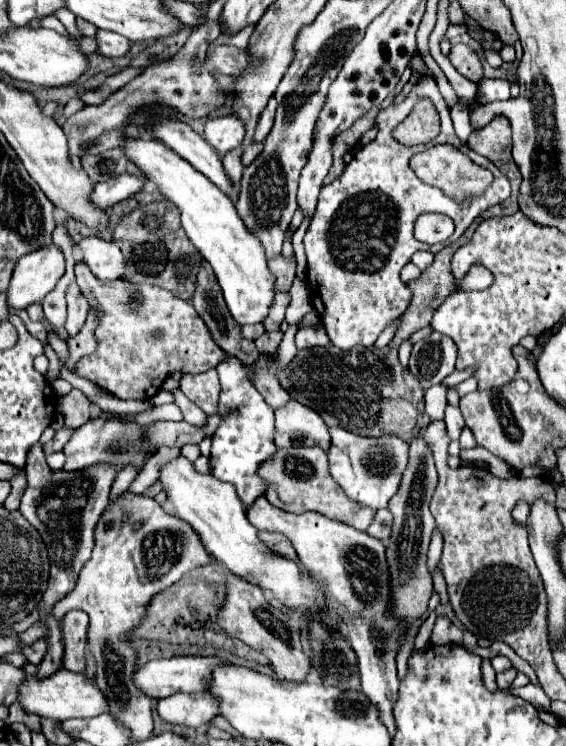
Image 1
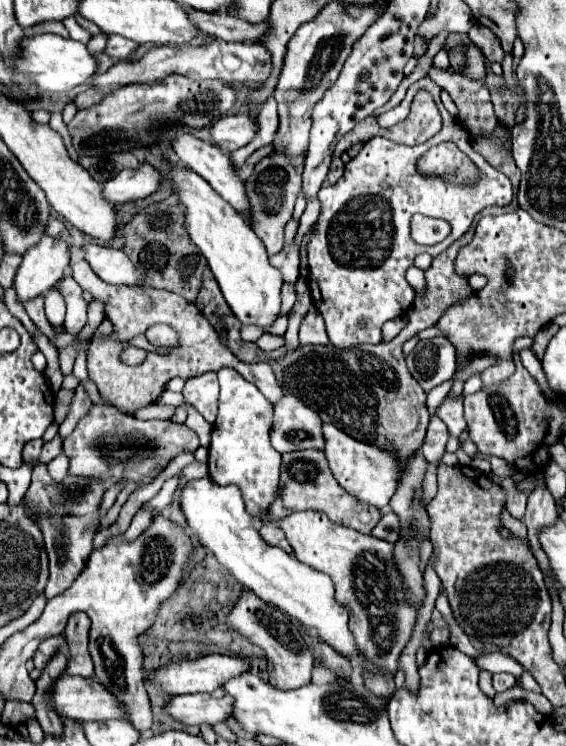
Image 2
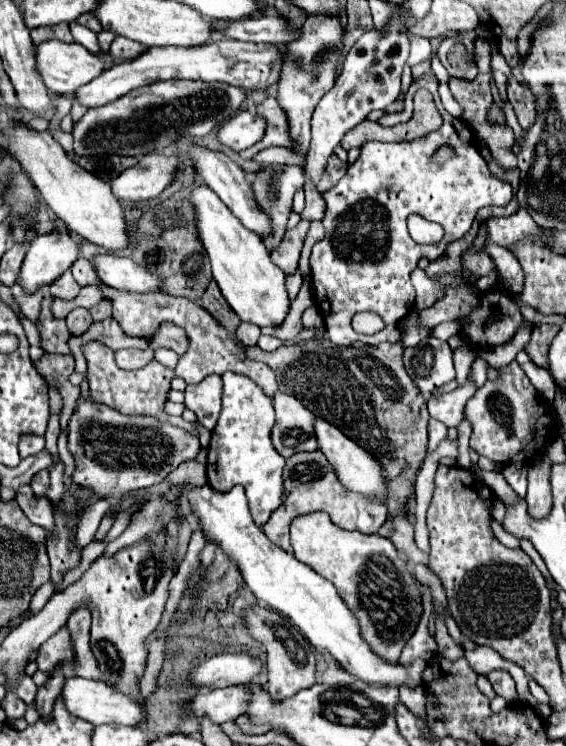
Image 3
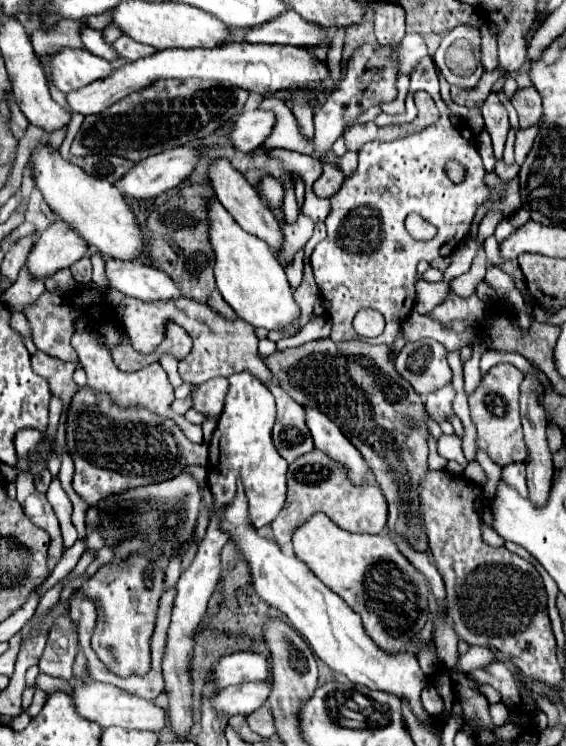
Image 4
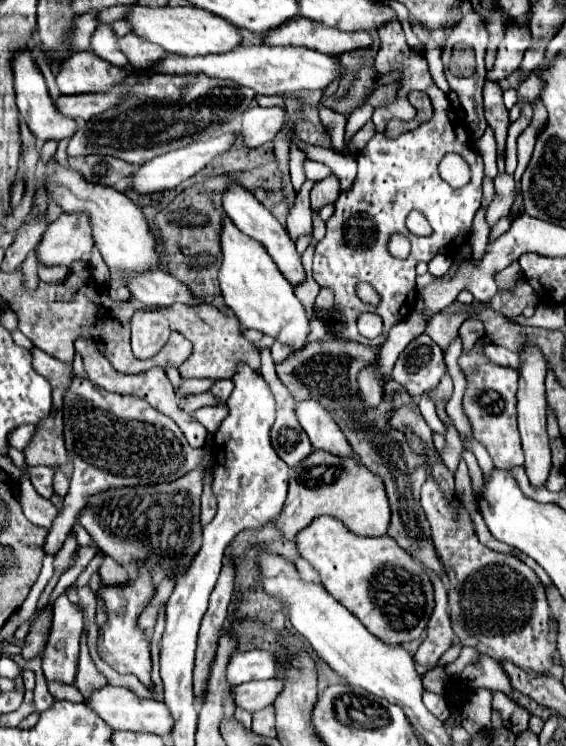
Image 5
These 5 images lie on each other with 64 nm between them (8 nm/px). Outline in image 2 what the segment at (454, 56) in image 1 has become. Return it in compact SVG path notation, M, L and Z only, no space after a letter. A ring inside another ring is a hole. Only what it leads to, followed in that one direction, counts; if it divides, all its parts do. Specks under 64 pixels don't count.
M474 44L464 46L464 58L466 58L466 66L464 66L464 70L460 70L462 76L474 78L474 80L484 78L486 64L484 64L484 54L478 50L478 46L474 46Z

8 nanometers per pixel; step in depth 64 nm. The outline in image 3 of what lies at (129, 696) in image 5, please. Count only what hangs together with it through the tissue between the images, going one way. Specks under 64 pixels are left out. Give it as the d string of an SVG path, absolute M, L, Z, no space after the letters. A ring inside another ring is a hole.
M66 678L64 680L64 688L60 692L62 702L66 706L66 710L76 716L82 718L94 726L98 724L128 724L128 726L138 726L142 722L142 710L140 706L130 700L128 696L116 692L114 688L110 688L106 682L102 680L86 680L86 678Z

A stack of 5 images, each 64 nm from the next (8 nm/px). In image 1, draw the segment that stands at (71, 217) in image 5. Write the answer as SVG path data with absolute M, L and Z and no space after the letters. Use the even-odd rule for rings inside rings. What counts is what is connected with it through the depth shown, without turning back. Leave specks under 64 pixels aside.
M50 244L20 258L14 266L8 286L8 308L24 310L34 302L42 302L64 274L64 256L58 246Z

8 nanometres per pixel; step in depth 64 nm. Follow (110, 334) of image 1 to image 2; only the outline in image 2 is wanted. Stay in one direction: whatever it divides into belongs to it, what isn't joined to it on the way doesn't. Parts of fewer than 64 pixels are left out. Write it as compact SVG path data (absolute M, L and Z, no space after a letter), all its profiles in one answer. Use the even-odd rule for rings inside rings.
M80 260L76 264L72 264L72 274L74 280L80 284L80 288L84 292L90 292L94 296L94 300L104 304L104 314L106 318L112 322L112 334L108 336L98 336L92 340L90 350L86 354L86 368L88 368L88 376L90 380L98 386L100 394L104 400L108 400L110 404L118 406L120 410L126 412L134 412L146 404L152 404L160 398L164 386L174 378L192 378L192 376L200 376L204 372L210 370L218 370L222 366L230 366L236 368L248 382L256 384L256 388L266 396L266 400L270 400L272 404L276 404L284 392L280 388L280 384L276 382L276 376L270 368L270 364L246 364L240 362L216 336L214 328L208 324L208 320L198 312L198 308L184 300L182 296L168 292L168 290L158 290L152 286L124 286L124 284L106 284L102 282L90 268L90 264L86 260ZM154 324L168 324L176 330L178 334L178 346L168 348L168 354L160 356L160 354L148 354L144 364L138 366L128 366L120 360L122 350L126 350L130 346L130 340L138 334L144 334L150 326Z

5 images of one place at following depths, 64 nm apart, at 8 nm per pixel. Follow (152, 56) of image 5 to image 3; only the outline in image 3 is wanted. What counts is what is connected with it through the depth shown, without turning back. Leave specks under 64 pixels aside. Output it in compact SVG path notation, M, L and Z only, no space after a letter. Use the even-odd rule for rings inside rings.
M116 36L112 46L110 46L110 54L116 58L116 60L132 60L136 58L138 54L142 54L146 48L142 44L136 44L128 38L122 38L122 36Z

